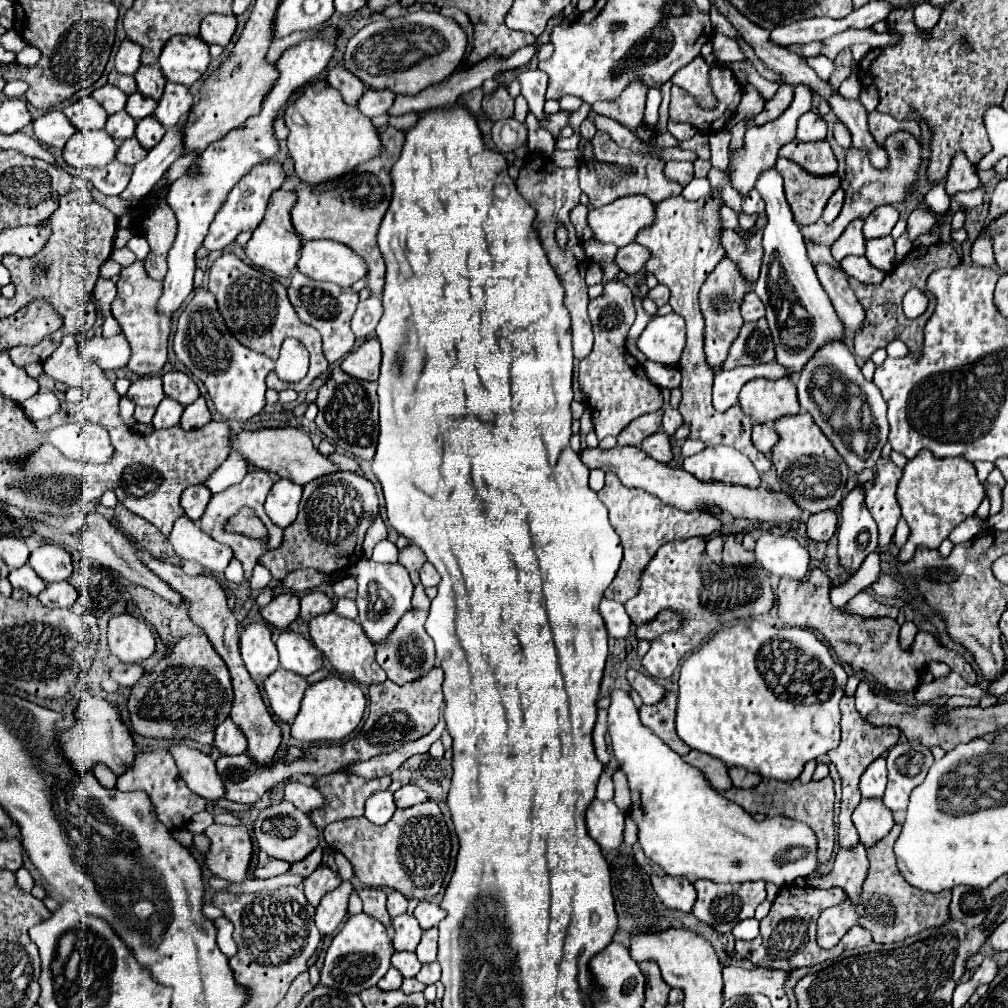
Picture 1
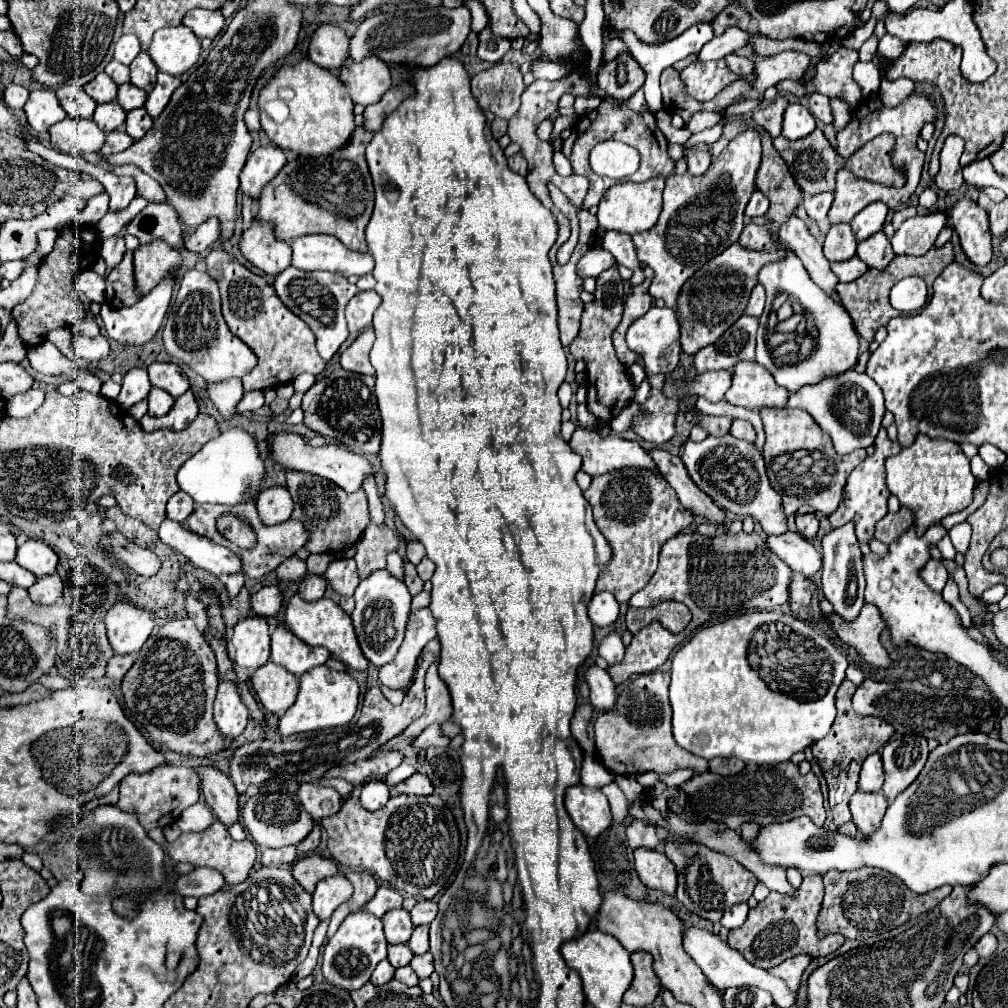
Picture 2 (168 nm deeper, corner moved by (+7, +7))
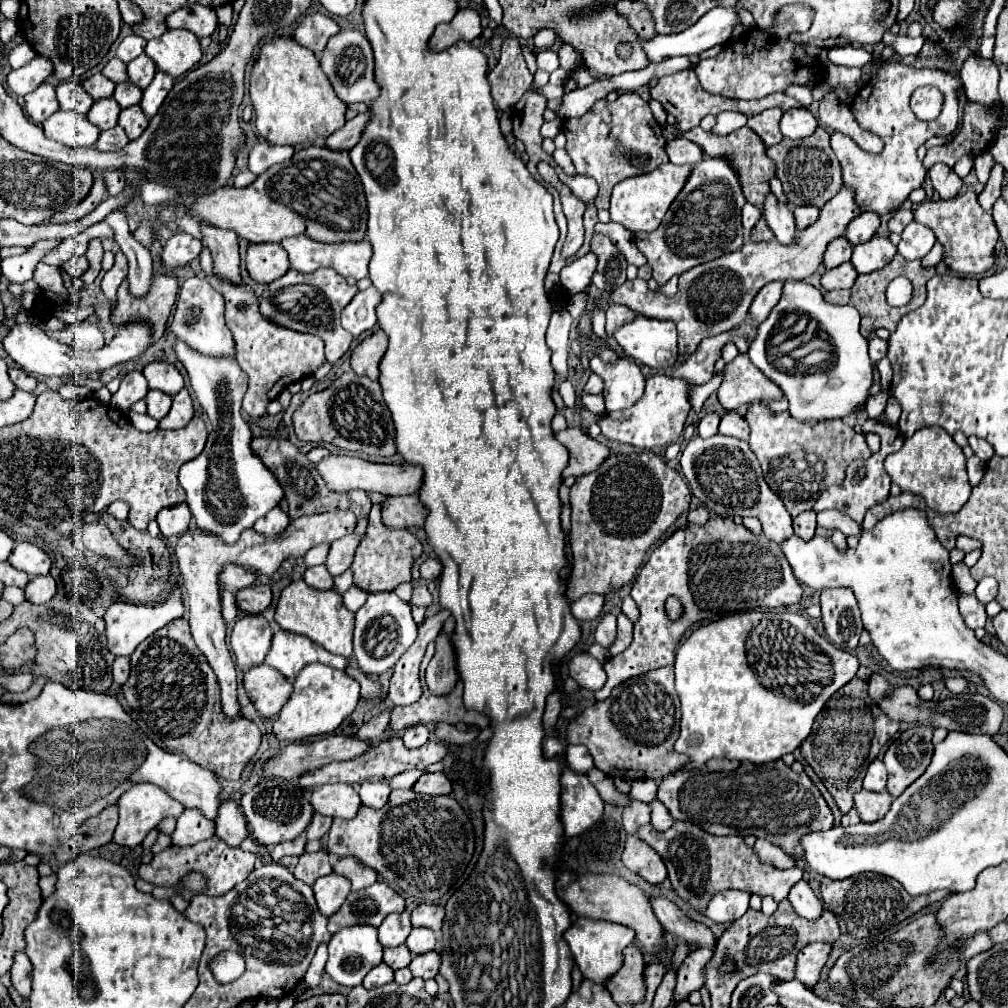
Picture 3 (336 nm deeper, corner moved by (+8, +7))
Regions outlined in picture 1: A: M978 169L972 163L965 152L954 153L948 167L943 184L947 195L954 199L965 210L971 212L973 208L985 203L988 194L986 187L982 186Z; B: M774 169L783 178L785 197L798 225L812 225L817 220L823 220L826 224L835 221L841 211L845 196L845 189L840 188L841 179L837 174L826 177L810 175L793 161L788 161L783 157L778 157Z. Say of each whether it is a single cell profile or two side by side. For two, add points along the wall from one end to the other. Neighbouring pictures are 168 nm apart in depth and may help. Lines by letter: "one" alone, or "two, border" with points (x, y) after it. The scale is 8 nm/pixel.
A: two, border (981, 186), (970, 191), (956, 192), (951, 197)
B: two, border (839, 188), (829, 197), (820, 214), (820, 219)

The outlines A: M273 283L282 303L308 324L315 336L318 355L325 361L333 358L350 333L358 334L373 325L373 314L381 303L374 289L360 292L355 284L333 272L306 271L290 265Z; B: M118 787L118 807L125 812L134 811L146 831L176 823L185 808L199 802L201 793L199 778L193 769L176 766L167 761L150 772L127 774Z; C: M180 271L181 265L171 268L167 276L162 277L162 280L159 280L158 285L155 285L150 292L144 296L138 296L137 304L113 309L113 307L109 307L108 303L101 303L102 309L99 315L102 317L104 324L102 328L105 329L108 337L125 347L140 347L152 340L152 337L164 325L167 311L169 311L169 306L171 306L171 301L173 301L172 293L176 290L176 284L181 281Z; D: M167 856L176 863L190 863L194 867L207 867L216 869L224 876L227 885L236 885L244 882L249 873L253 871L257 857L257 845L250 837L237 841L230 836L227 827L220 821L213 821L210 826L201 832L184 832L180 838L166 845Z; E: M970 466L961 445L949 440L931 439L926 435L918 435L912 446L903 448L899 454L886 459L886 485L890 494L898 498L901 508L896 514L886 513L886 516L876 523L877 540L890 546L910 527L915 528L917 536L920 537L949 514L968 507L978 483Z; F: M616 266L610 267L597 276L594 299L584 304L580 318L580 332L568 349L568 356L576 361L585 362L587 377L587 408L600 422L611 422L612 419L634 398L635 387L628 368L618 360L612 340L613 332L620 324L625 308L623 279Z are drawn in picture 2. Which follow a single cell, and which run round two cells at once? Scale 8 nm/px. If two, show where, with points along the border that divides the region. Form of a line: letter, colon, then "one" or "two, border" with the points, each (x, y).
A: two, border (359, 291), (344, 307), (344, 319), (349, 333)
B: one
C: one
D: one
E: two, border (901, 507), (906, 507), (910, 511), (912, 526)
F: one

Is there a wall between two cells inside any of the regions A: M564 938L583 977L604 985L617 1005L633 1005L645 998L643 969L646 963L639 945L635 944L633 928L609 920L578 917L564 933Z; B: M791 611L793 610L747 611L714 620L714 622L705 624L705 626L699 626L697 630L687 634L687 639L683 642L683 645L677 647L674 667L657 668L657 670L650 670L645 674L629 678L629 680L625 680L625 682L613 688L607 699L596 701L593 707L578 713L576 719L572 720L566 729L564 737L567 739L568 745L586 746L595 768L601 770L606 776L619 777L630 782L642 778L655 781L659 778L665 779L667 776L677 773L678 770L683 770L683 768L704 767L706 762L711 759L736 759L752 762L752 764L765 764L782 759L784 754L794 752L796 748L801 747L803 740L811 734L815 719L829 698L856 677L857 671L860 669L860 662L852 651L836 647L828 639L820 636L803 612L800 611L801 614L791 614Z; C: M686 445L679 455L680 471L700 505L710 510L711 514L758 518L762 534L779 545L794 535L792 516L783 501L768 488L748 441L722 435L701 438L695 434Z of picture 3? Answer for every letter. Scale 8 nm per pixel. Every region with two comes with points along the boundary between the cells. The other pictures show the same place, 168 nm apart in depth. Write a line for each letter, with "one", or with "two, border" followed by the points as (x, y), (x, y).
A: two, border (634, 943), (632, 942), (621, 952), (620, 966), (604, 984)
B: two, border (674, 667), (673, 684), (681, 710), (679, 734), (674, 747), (687, 756), (685, 767)
C: one

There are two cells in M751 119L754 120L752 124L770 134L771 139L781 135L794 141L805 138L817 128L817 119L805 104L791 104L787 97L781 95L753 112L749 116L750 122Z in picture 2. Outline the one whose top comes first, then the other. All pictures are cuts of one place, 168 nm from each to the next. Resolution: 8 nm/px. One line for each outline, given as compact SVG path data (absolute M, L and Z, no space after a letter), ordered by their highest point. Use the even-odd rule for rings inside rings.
M777 96L772 102L763 105L761 109L753 112L749 120L754 120L752 124L761 127L762 132L770 134L771 139L781 135L783 115L786 107L789 106L789 100L784 96Z
M789 103L783 115L781 136L793 141L805 138L817 128L816 122L817 119L815 119L815 116L811 114L805 104Z

